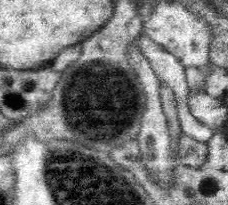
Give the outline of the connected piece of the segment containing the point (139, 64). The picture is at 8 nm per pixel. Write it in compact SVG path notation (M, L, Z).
M133 40L133 44L129 46L127 55L129 55L129 65L135 69L137 78L141 81L143 91L145 91L145 95L147 95L145 110L143 110L143 114L141 116L141 128L137 136L141 161L145 163L147 173L149 173L149 175L151 175L151 179L159 185L159 189L169 189L170 186L174 184L174 171L177 170L180 163L179 158L175 157L175 153L173 153L173 147L171 147L169 125L160 99L161 81L157 78L153 68L151 68L147 57L141 54L136 40Z

